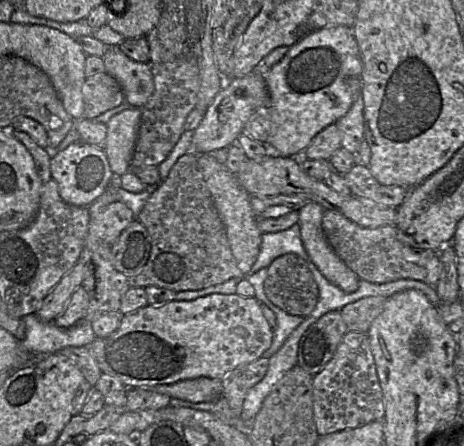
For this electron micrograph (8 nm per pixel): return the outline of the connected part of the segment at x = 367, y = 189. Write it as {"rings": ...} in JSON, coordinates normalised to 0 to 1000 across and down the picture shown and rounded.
{"rings":[[[774,365],[739,397],[759,437],[819,462],[856,466],[873,451],[884,428],[866,417],[832,417],[817,410],[795,374]]]}

